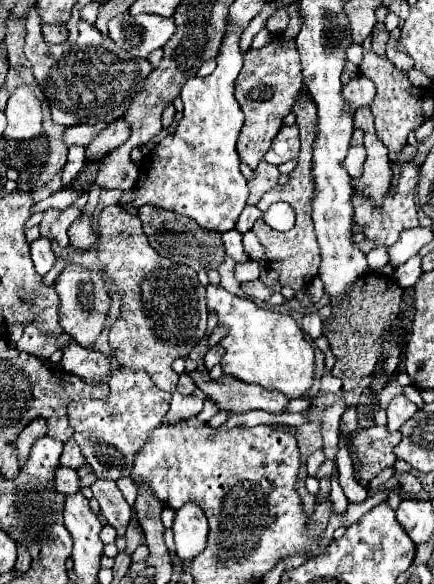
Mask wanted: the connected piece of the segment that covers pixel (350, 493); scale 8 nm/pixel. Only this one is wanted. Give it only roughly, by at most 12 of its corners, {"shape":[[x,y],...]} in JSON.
{"shape":[[340,430],[336,466],[340,486],[352,504],[368,492],[354,478],[348,434]]}

